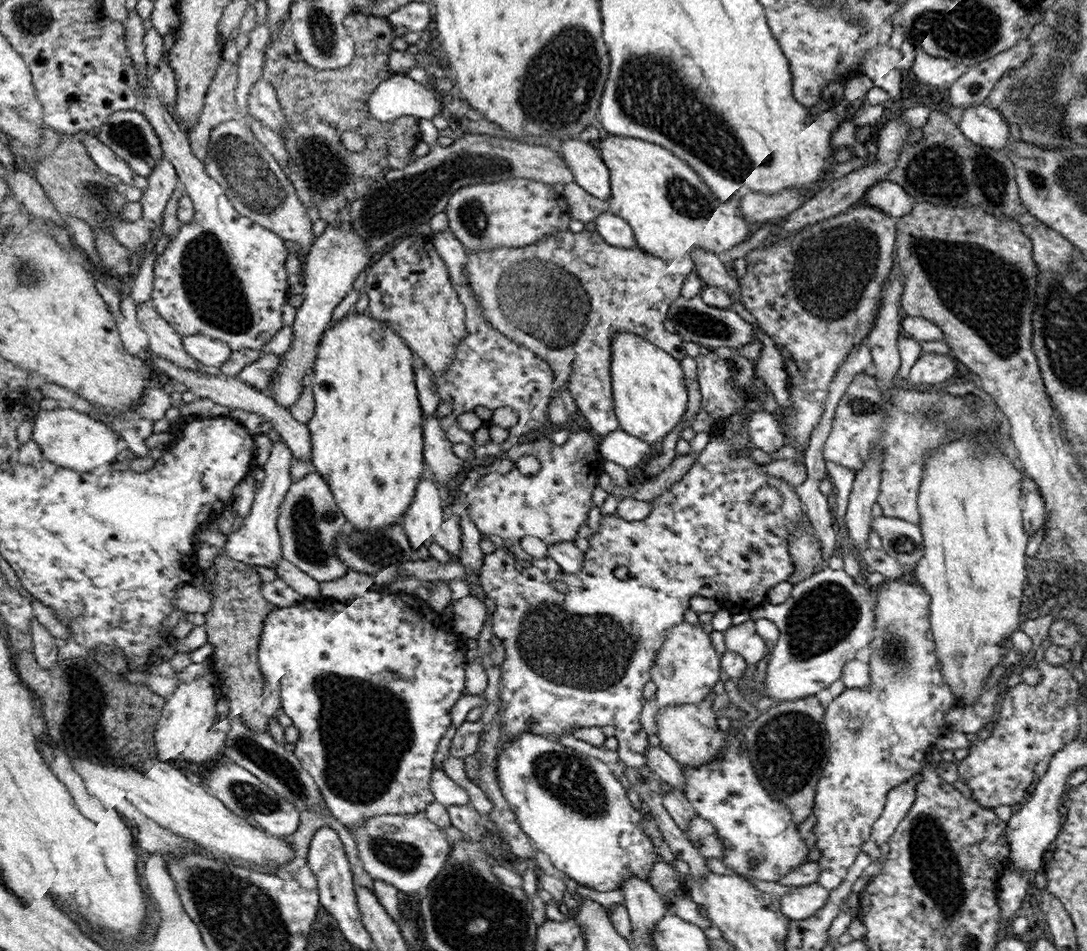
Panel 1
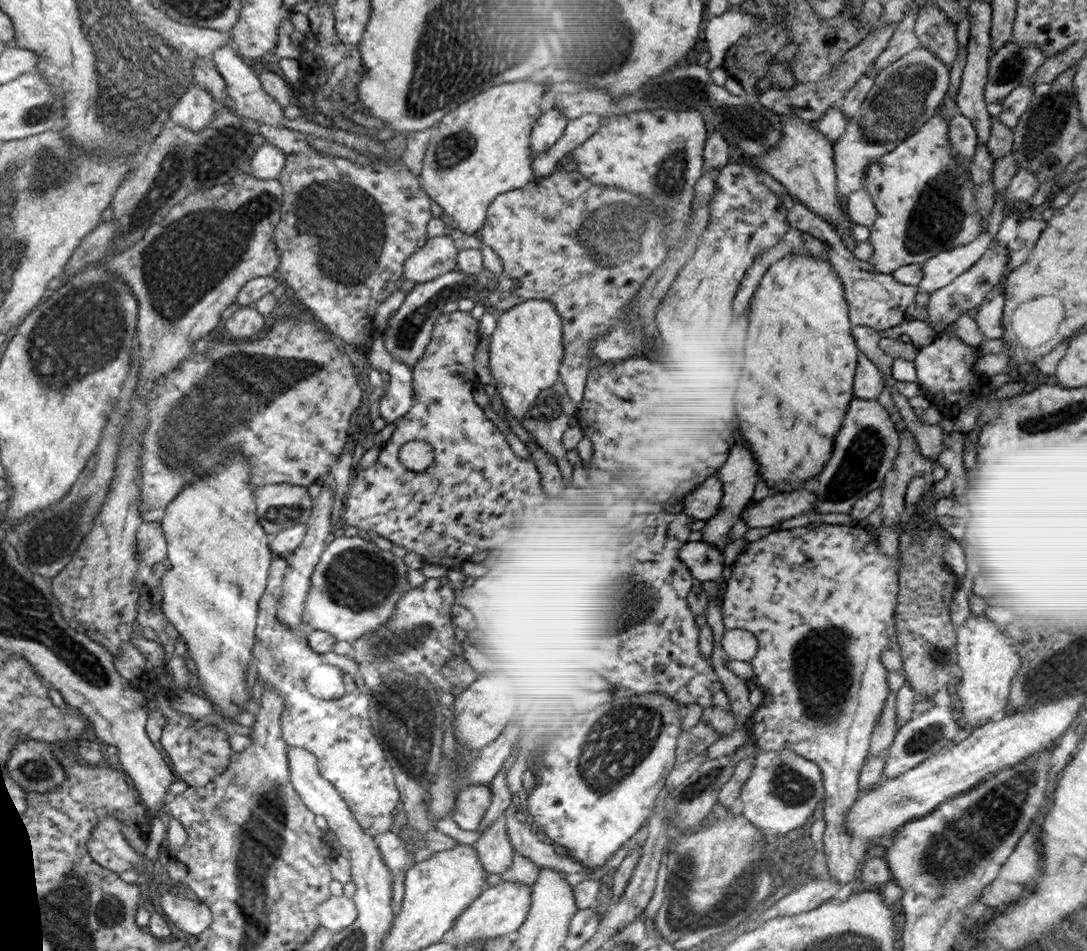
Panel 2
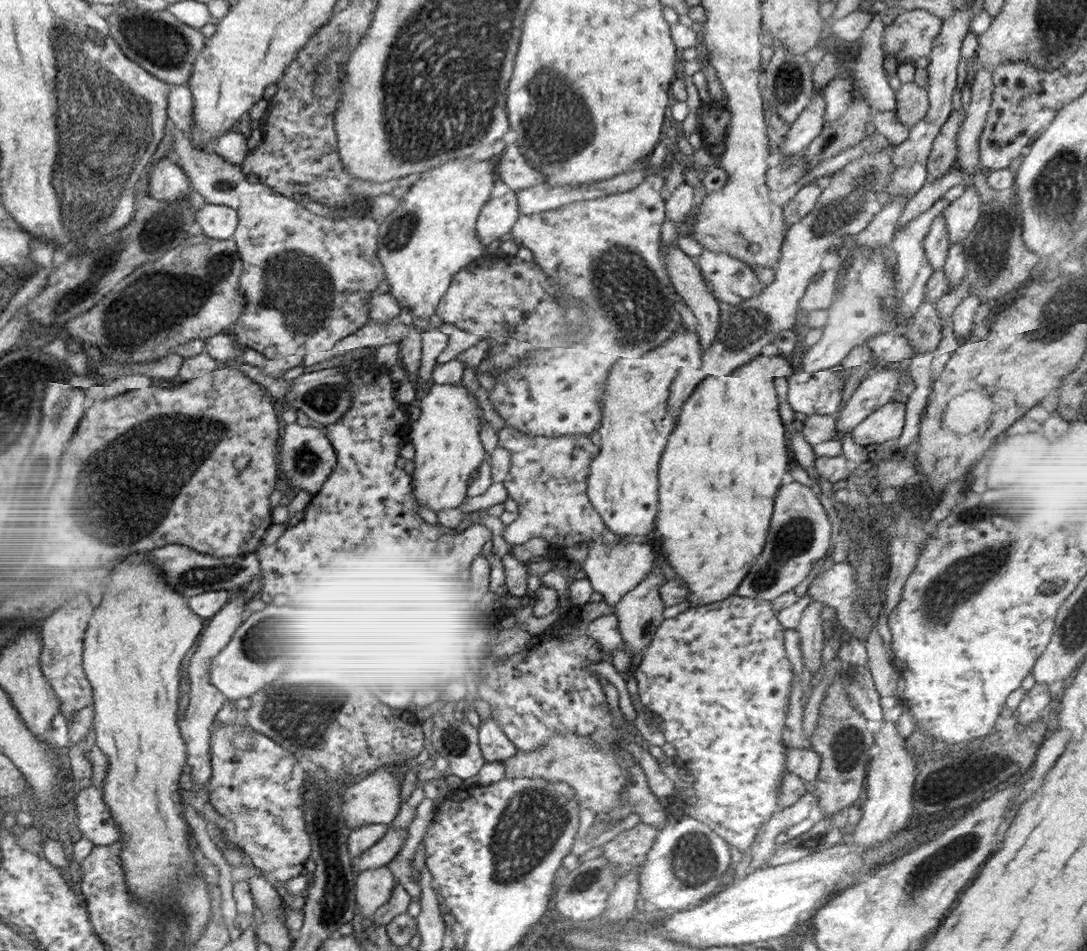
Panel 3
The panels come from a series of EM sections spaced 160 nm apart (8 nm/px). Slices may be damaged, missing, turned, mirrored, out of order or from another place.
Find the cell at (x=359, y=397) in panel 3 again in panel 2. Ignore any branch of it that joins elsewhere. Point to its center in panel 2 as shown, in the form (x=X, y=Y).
(x=615, y=609)

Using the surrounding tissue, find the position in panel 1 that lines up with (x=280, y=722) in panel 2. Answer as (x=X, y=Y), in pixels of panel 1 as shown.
(x=914, y=758)

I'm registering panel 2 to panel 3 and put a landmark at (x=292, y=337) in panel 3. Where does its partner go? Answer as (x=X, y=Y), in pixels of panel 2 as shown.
(x=339, y=276)

